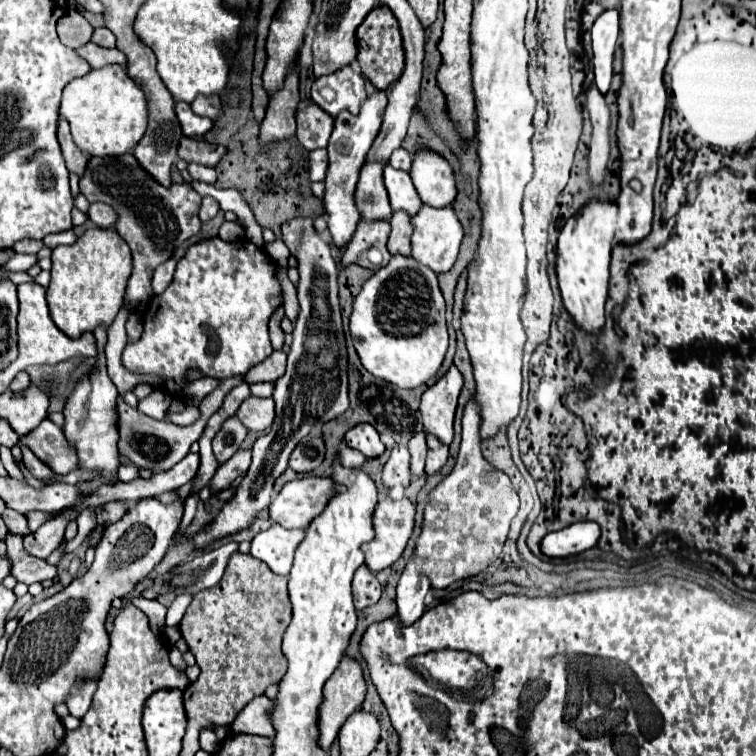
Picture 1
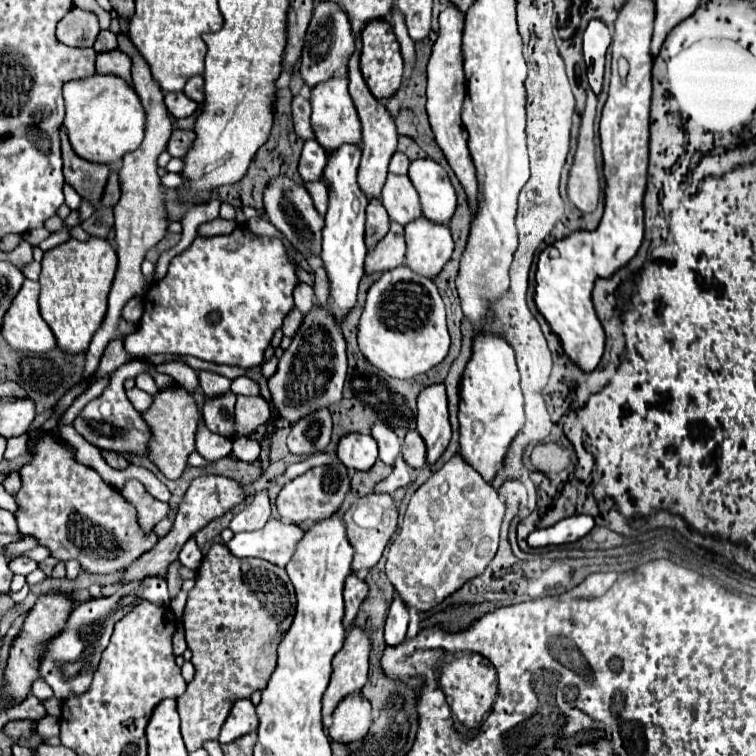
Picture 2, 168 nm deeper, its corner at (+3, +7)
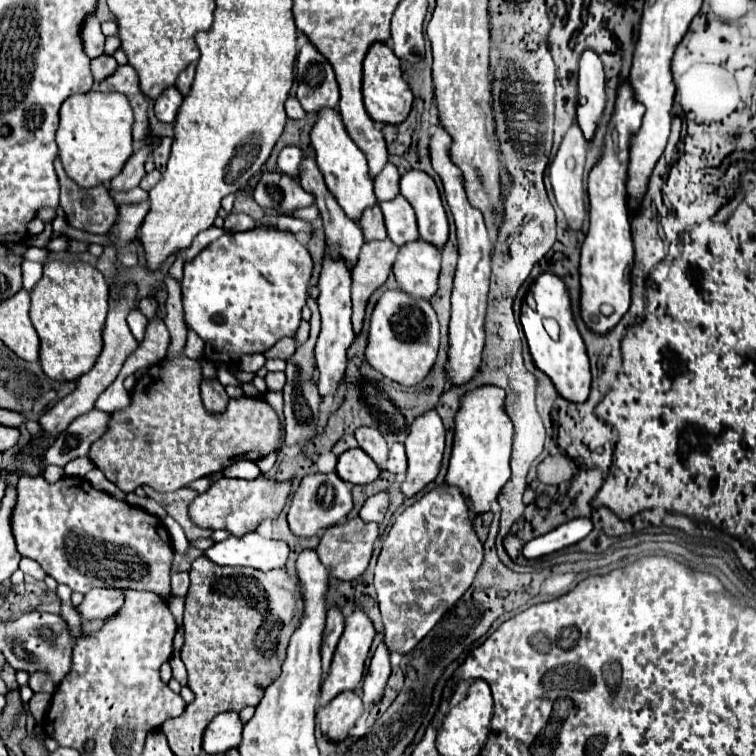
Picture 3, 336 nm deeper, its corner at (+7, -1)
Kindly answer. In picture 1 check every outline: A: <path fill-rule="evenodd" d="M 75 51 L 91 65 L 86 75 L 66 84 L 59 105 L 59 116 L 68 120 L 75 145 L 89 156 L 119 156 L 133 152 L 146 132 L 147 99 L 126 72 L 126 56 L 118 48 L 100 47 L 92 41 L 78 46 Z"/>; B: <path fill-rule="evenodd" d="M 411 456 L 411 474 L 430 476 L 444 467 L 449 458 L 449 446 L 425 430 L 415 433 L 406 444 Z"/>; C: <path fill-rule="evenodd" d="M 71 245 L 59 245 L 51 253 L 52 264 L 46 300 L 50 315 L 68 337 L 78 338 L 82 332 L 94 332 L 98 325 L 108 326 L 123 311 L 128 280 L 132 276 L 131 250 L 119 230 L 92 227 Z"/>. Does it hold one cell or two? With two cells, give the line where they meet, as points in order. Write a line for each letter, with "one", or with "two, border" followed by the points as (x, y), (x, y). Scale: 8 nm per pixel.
A: two, border (124, 66), (119, 63), (111, 63), (99, 68), (91, 68)
B: two, border (427, 434), (427, 449), (424, 462), (425, 472)
C: one

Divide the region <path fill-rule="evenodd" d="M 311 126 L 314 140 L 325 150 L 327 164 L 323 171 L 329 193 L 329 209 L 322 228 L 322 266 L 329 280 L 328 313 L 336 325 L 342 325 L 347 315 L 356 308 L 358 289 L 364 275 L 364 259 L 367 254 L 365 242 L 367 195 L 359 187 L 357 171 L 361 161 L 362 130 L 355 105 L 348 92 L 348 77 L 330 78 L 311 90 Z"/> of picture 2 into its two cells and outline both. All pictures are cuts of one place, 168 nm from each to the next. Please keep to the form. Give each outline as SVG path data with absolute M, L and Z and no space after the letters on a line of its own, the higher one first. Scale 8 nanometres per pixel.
M348 77L330 78L328 82L314 86L310 96L312 106L310 124L315 134L314 140L325 150L326 154L329 155L338 150L344 143L362 145L361 125L348 92Z
M344 143L342 147L329 154L323 171L324 182L329 193L329 209L322 228L322 266L325 266L329 280L328 313L336 325L342 325L347 315L356 308L358 289L364 275L364 259L367 254L365 242L366 209L369 203L367 195L359 187L357 171L361 161L361 145Z

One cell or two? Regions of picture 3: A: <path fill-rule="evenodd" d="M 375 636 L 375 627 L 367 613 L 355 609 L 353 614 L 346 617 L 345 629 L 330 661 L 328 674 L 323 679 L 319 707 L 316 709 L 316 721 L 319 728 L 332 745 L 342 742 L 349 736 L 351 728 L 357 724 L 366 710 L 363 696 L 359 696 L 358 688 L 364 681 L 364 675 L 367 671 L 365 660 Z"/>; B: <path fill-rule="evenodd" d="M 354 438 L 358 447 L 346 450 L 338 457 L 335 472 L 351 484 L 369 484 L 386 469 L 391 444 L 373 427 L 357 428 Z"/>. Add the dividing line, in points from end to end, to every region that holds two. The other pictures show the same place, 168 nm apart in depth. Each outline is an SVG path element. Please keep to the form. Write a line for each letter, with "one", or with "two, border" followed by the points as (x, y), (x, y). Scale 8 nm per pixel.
A: two, border (357, 690), (343, 691), (330, 702), (319, 706)
B: two, border (358, 447), (371, 458), (381, 469)

